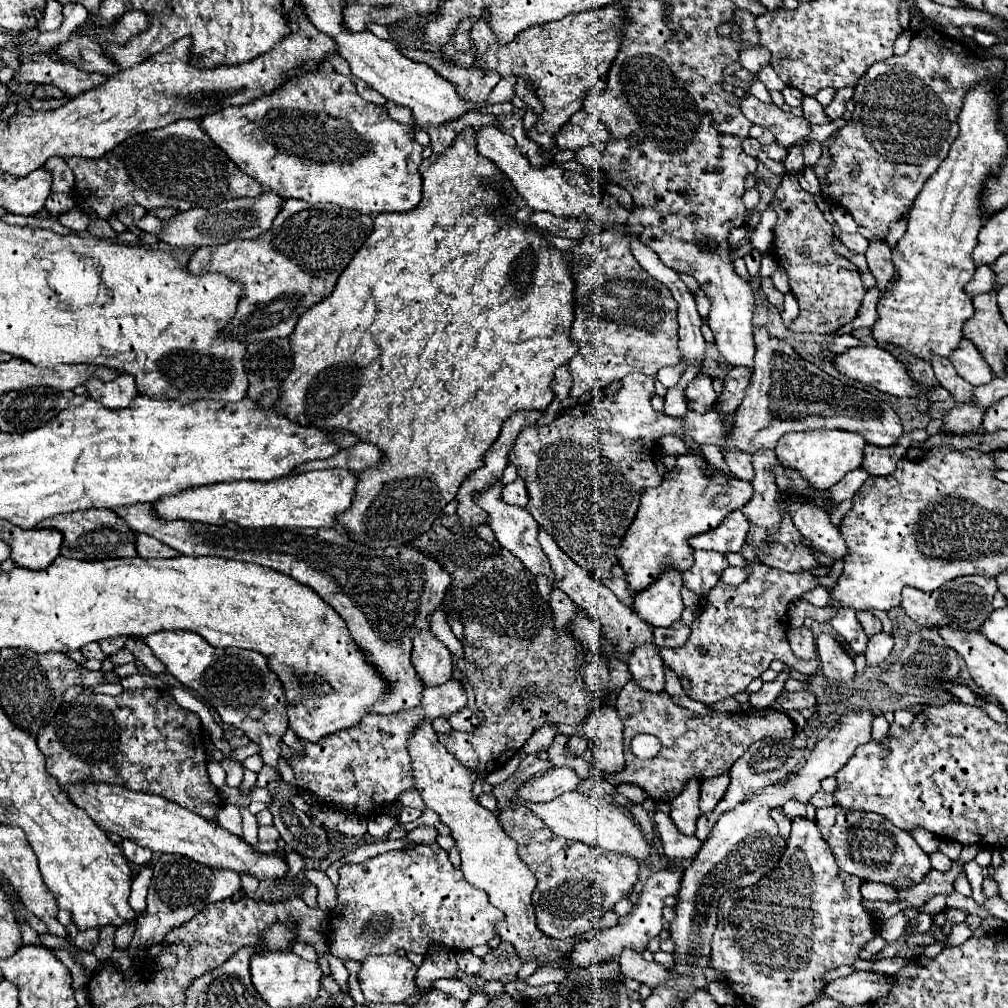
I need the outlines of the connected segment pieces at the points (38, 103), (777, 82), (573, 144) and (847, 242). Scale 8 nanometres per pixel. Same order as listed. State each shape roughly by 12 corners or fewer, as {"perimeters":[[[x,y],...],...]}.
{"perimeters":[[[68,96],[60,100],[30,100],[30,106],[36,110],[54,110],[64,106]],[[770,66],[760,68],[758,78],[768,90],[786,86]],[[568,122],[560,130],[558,146],[578,150],[592,146],[580,126]],[[838,232],[840,242],[854,250],[866,252],[868,240],[854,232]]]}

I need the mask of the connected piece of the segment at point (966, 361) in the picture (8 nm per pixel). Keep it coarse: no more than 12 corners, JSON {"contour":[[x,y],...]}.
{"contour":[[966,338],[950,356],[958,376],[972,386],[994,378]]}

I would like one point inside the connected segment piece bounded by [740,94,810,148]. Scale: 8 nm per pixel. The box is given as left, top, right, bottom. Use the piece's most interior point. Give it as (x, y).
(787, 127)

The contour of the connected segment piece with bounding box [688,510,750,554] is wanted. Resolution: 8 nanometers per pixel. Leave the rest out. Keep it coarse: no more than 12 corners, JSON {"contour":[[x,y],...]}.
{"contour":[[740,510],[688,540],[692,548],[738,552],[748,534]]}

